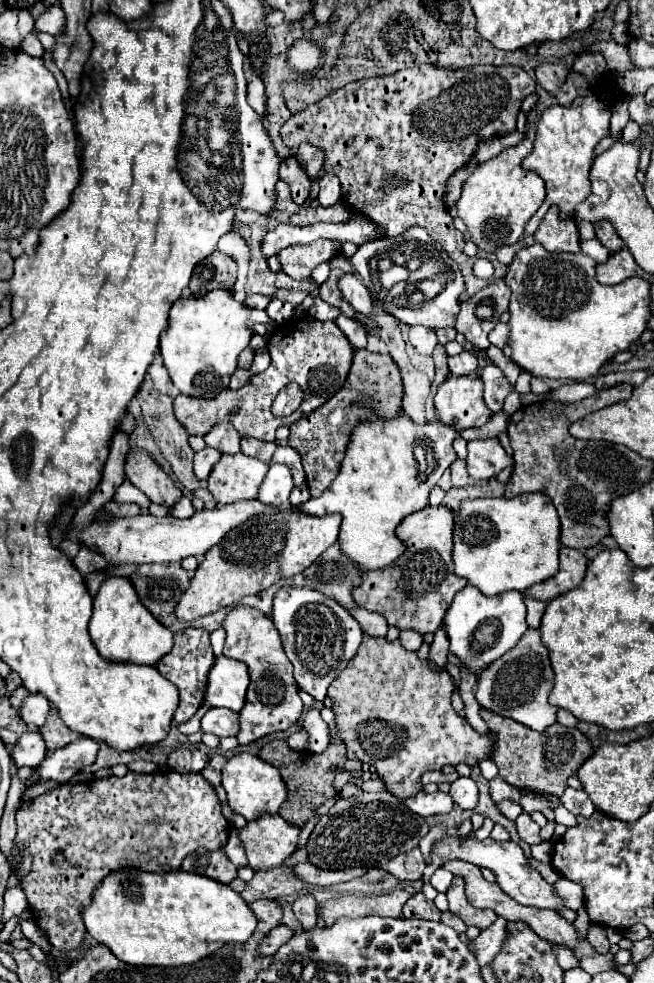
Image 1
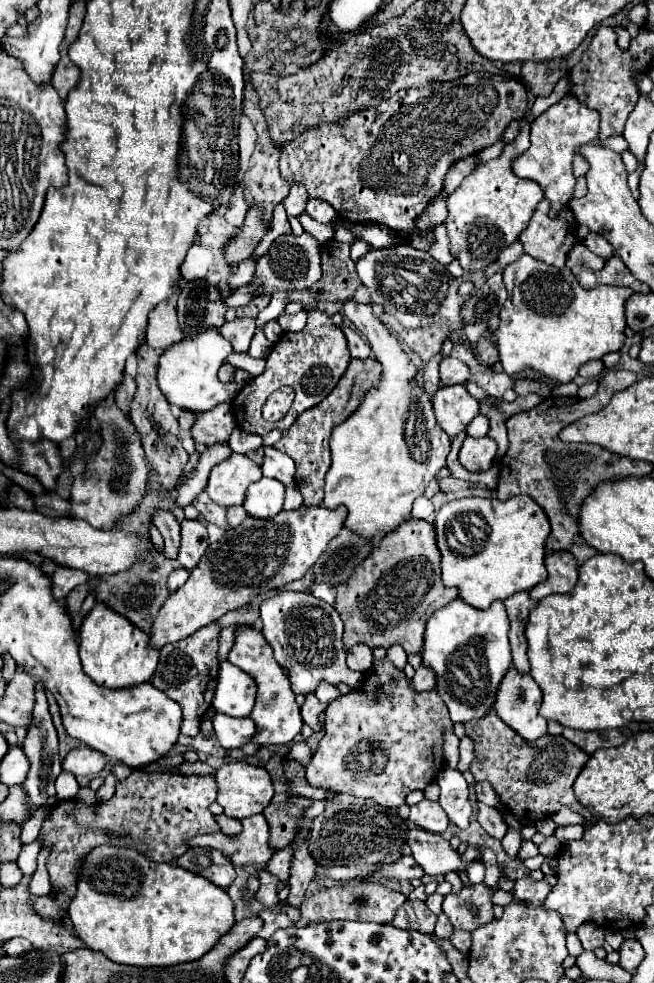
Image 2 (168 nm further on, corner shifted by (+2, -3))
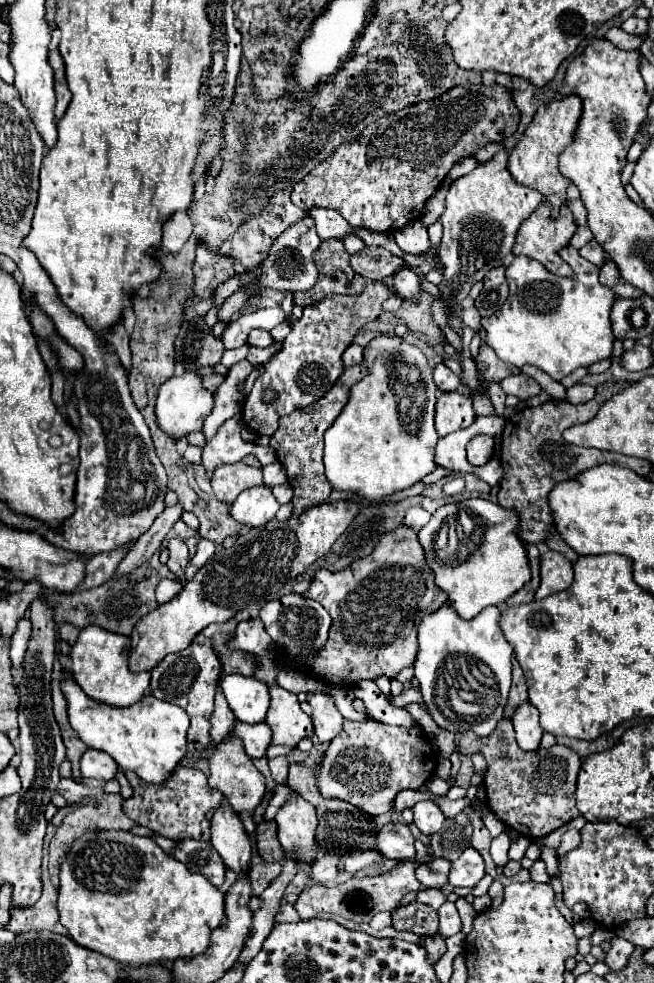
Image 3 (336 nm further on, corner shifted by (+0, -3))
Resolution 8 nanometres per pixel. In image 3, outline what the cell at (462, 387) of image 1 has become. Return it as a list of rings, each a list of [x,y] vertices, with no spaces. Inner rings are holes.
[[[442,393],[436,401],[436,413],[434,413],[436,431],[440,437],[454,433],[458,429],[466,429],[474,423],[476,413],[472,409],[472,399],[462,393]]]

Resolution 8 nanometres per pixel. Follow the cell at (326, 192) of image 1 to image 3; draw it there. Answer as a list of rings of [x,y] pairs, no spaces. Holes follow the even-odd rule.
[[[312,209],[310,217],[316,221],[316,233],[320,241],[344,239],[354,233],[354,227],[350,227],[348,221],[340,213],[334,213],[332,209]]]

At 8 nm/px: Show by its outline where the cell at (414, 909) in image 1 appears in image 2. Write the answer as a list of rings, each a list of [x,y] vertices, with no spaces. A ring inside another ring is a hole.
[[[410,899],[398,909],[392,921],[392,925],[400,929],[418,929],[422,933],[432,933],[434,923],[436,915],[428,909],[428,905],[424,901],[410,901]]]

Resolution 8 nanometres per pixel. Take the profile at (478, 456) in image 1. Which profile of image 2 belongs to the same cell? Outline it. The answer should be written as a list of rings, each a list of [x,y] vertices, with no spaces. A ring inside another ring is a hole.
[[[466,437],[460,449],[460,463],[468,471],[488,471],[496,457],[496,441],[490,437]]]

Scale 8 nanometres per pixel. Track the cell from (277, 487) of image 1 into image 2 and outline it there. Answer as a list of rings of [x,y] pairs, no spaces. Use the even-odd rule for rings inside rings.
[[[262,477],[260,481],[248,487],[248,495],[244,501],[244,509],[258,519],[274,517],[282,511],[284,505],[284,485],[270,477]]]

